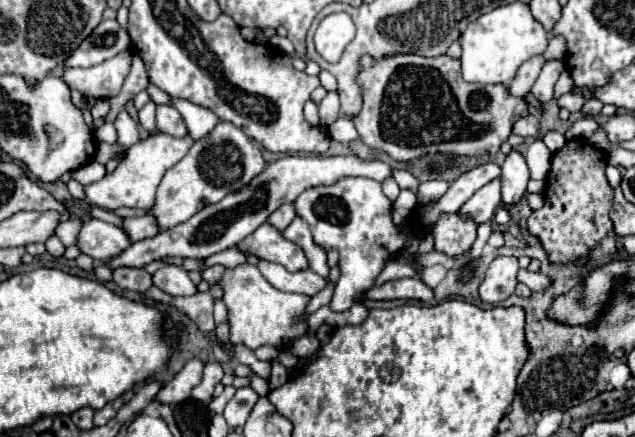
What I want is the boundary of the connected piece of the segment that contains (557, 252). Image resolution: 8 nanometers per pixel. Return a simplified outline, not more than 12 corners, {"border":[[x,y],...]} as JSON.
{"border":[[585,139],[553,155],[529,231],[573,263],[613,229],[607,155]]}

